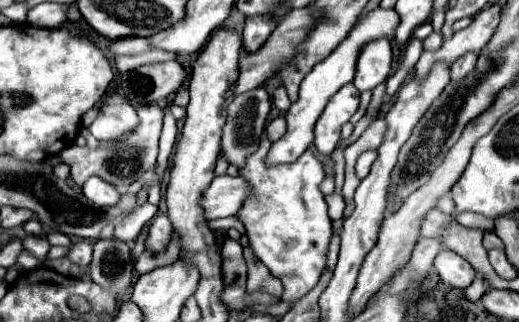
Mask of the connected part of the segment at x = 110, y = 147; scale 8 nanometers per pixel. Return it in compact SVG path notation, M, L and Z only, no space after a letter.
M148 103L148 105L140 105L138 109L138 117L140 123L134 131L124 133L120 139L116 141L106 141L100 143L96 149L90 147L78 147L72 145L68 149L64 149L60 153L60 157L64 159L64 163L70 167L70 177L72 181L80 187L82 181L86 181L88 177L100 177L106 183L124 189L134 181L140 181L142 175L152 169L156 165L156 155L158 155L158 137L160 137L160 129L162 129L162 117L164 117L164 109L160 103Z

